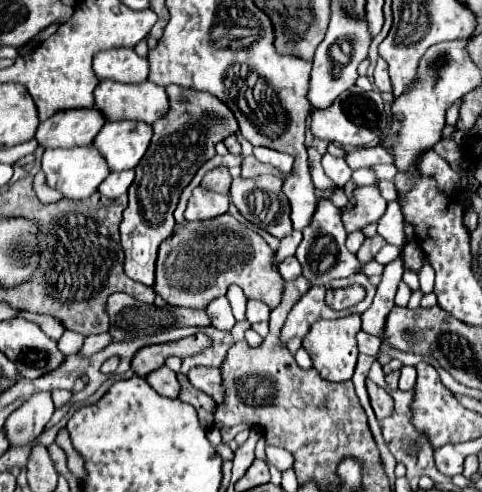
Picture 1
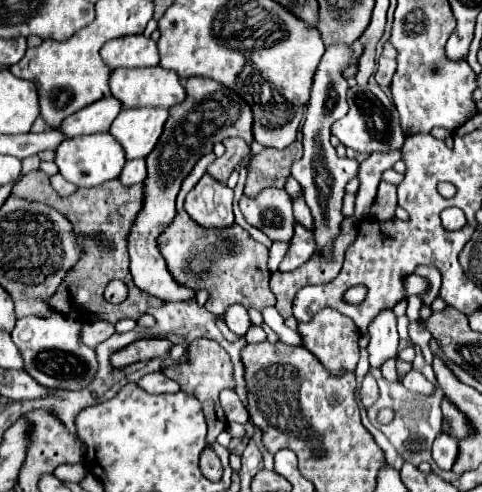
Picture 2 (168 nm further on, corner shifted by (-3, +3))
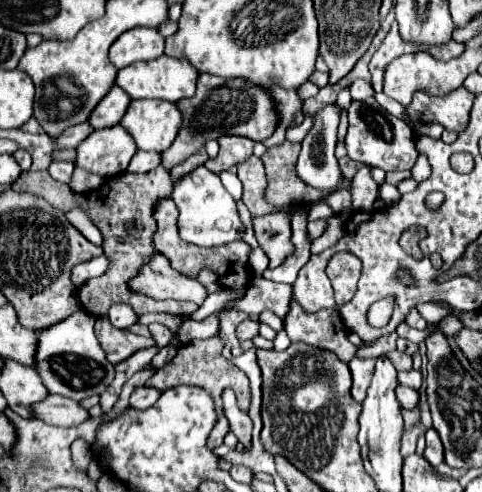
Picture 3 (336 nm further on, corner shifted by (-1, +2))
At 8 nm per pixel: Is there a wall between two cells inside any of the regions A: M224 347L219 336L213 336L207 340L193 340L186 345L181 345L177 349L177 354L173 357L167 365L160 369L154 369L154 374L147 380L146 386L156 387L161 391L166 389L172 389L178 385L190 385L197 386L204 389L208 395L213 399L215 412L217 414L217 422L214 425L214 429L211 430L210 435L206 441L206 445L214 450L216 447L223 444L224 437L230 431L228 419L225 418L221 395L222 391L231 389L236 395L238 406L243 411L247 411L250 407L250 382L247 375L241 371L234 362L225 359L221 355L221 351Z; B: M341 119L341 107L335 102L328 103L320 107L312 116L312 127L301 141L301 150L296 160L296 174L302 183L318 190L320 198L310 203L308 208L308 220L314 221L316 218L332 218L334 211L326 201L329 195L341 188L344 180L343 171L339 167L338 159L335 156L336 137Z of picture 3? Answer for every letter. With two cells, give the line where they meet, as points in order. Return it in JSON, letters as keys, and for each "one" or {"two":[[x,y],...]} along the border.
{"A":"one","B":"one"}

